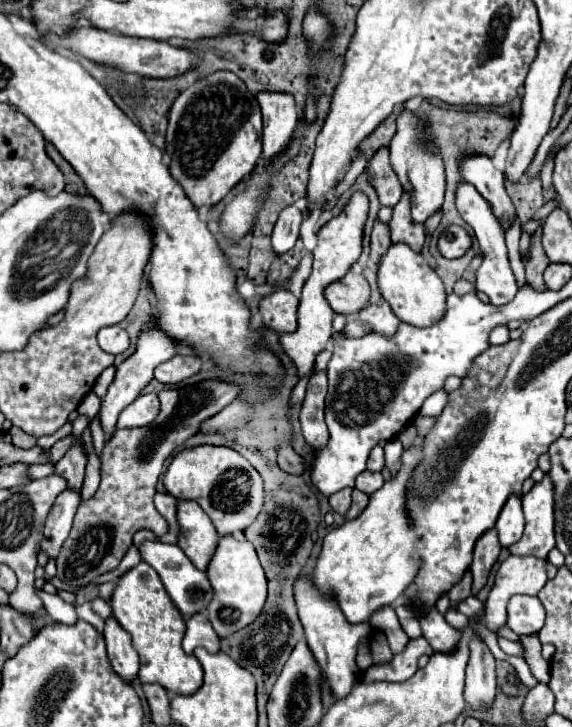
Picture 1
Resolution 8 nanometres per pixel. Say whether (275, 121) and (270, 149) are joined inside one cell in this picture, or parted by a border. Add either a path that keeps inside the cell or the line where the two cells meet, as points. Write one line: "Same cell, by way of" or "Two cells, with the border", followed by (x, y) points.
Same cell, by way of (271, 135)

